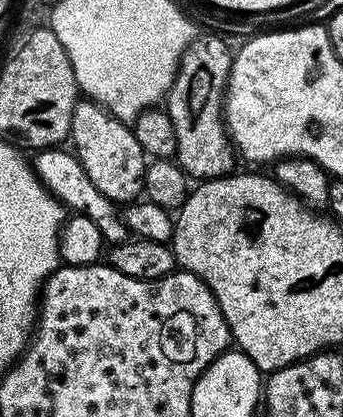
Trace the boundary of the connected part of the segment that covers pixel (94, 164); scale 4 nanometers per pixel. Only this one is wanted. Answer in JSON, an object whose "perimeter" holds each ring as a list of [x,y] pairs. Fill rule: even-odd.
{"perimeter":[[[91,101],[77,102],[72,118],[70,147],[95,189],[113,204],[127,205],[141,198],[146,156],[142,145],[138,145],[135,130],[129,124],[120,122]]]}

